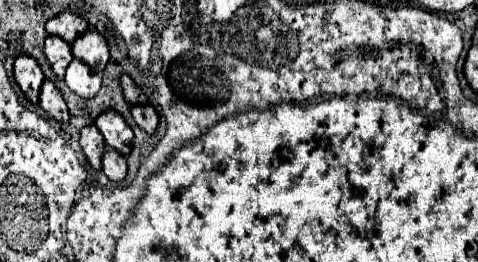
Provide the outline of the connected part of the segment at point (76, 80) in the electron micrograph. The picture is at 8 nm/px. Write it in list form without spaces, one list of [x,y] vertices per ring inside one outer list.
[[[72,59],[66,75],[64,75],[66,85],[78,95],[78,97],[94,97],[102,85],[102,73],[94,71],[88,63],[82,63],[80,59]]]

